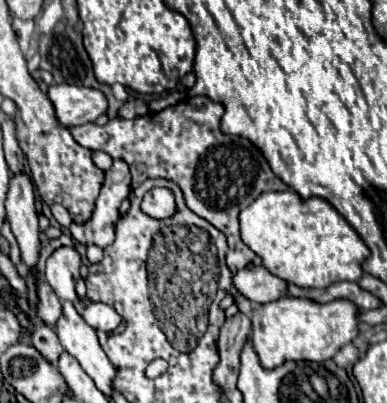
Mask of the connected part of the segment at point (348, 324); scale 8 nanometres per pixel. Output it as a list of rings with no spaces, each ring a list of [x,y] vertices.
[[[282,296],[276,302],[264,304],[252,312],[250,340],[264,368],[272,370],[288,360],[312,360],[324,362],[358,336],[360,308],[346,298],[338,298],[326,304],[312,302],[308,298]]]

